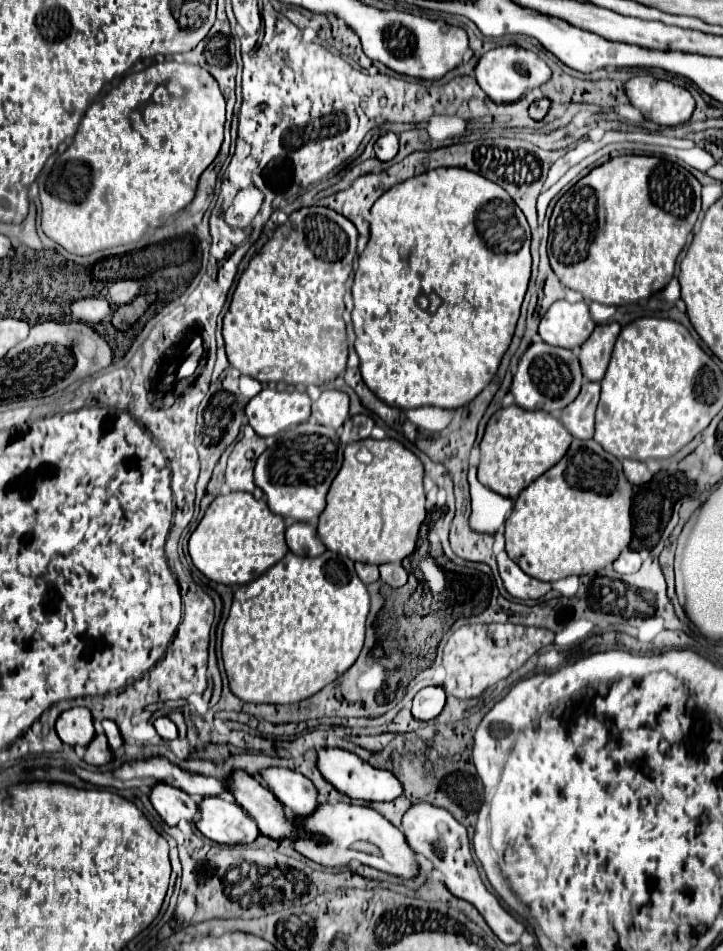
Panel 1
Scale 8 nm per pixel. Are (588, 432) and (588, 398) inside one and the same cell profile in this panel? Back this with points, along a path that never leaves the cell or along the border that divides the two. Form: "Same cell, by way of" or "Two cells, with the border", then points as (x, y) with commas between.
Same cell, by way of (584, 434), (573, 420)

